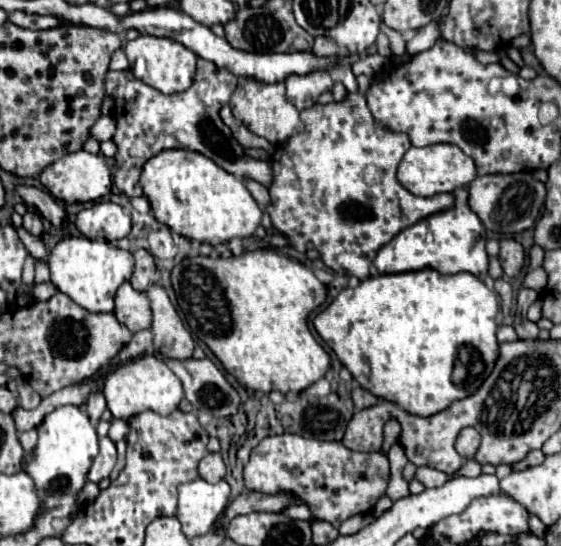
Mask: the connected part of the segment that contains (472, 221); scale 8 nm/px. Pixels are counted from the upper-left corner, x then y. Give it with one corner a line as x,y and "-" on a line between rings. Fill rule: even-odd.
457,188
453,192
455,204
449,210
431,214
417,224
403,228
389,244
385,244
375,260
373,266
379,274
399,274
399,272
415,272
433,268
441,274
457,274
457,272
471,272
477,278
487,276
489,256
485,252
485,226
481,224
479,216
469,208
467,202
467,188

